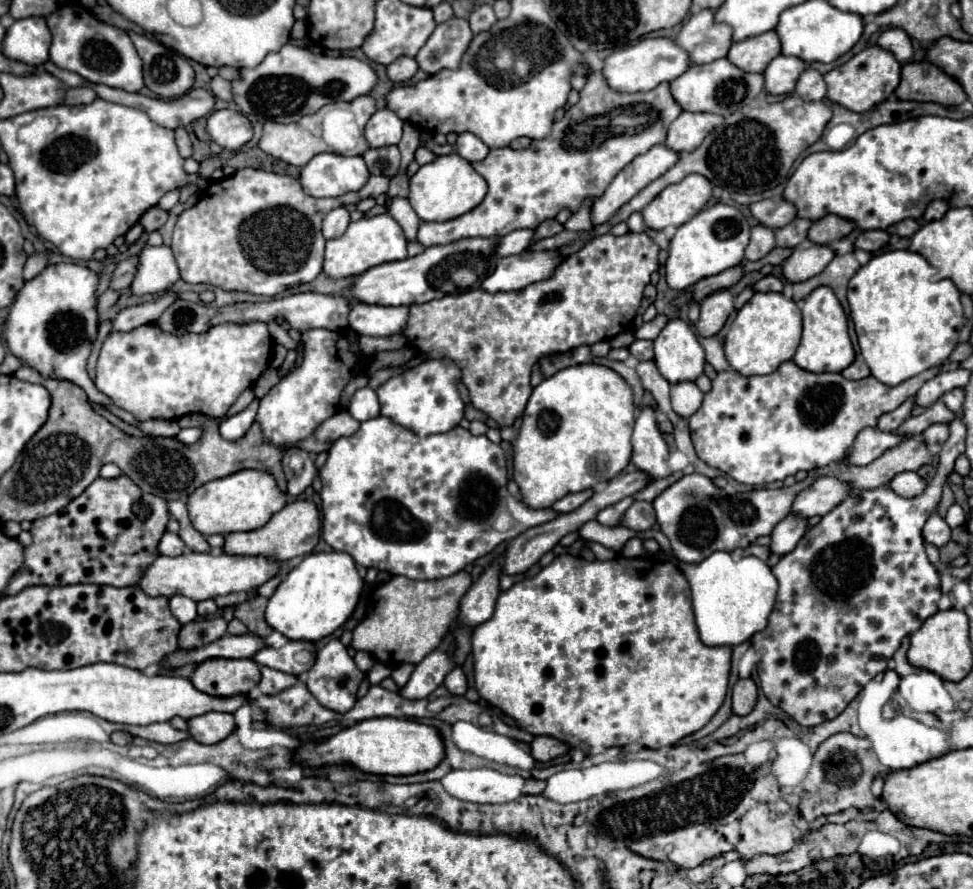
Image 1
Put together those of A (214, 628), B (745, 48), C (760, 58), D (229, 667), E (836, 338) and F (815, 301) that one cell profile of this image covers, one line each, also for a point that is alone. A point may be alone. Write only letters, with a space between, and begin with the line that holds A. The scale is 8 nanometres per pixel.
A
B C
D
E F

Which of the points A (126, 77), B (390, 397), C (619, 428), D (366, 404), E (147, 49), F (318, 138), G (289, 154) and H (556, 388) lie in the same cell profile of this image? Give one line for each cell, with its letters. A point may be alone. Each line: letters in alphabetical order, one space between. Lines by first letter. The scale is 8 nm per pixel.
A
B
C H
D
E
F G

